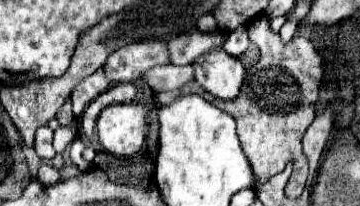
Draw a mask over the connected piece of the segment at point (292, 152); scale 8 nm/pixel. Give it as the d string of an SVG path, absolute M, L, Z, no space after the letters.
M267 21L251 25L249 39L259 47L261 57L247 71L245 81L241 85L241 93L235 99L219 101L205 93L195 81L183 85L179 89L179 95L201 95L203 99L227 111L235 119L241 147L253 169L251 189L255 189L259 183L265 183L273 175L281 173L287 163L295 163L295 159L305 161L301 139L315 117L315 103L319 99L323 67L321 57L317 55L309 39L295 35L289 43L283 43L279 35L269 29Z

